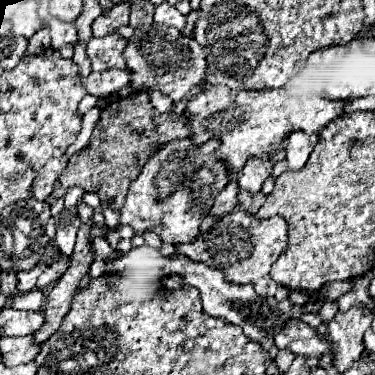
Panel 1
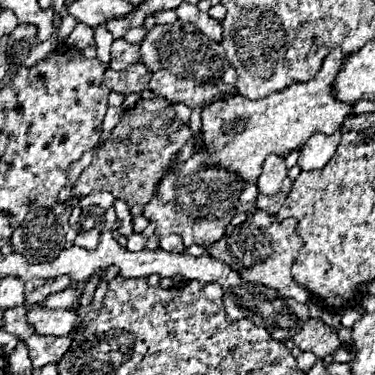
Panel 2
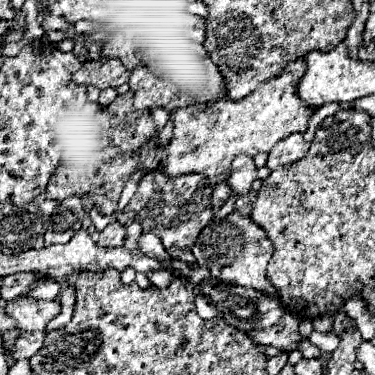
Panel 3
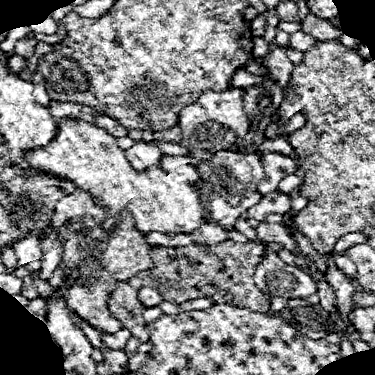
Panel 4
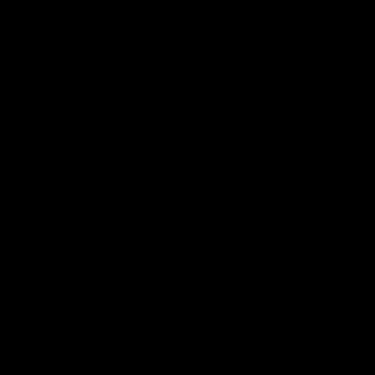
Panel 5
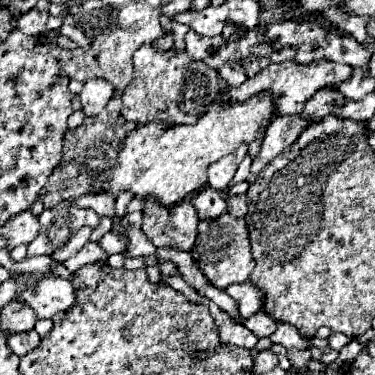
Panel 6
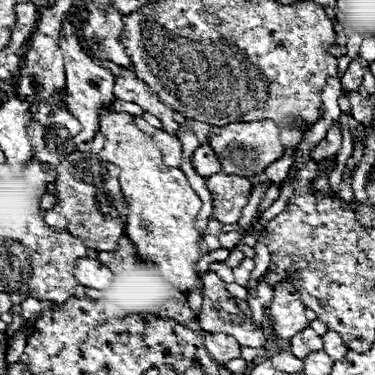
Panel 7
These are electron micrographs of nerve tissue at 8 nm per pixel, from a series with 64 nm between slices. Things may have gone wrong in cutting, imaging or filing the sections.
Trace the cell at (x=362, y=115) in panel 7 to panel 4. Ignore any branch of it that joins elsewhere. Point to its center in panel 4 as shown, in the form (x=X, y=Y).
(x=299, y=39)

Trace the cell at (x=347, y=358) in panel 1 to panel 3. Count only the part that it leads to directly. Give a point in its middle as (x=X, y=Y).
(x=339, y=369)

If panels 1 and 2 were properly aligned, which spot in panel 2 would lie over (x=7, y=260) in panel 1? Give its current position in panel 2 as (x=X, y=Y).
(x=31, y=263)

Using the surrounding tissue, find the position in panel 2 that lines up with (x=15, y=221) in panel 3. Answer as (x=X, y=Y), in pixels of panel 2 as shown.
(x=39, y=224)

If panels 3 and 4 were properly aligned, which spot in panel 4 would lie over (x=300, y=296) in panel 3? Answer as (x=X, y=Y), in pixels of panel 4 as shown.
(x=228, y=45)

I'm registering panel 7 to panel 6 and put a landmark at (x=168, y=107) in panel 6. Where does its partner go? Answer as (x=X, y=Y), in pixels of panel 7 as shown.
(x=103, y=197)

